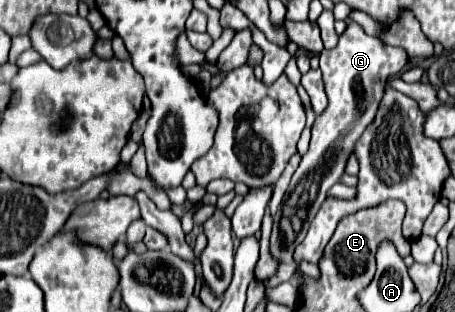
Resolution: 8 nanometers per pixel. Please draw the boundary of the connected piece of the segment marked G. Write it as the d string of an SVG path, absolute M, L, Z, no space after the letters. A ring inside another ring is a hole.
M350 24L332 50L320 52L320 70L324 74L328 108L324 110L322 116L316 118L312 126L310 150L302 156L300 166L292 174L284 200L278 206L278 212L274 214L270 254L278 262L278 270L272 278L264 280L266 290L290 280L292 274L296 272L298 266L292 258L294 248L304 240L310 220L316 216L316 210L320 210L326 192L336 182L340 182L340 176L344 172L348 156L352 154L352 146L356 144L356 138L360 138L360 134L372 122L372 116L376 116L378 102L384 94L384 82L390 76L398 74L406 64L408 64L408 56L404 54L404 50L394 46L384 46L384 42L380 42L378 38L366 36L362 26L358 24Z

